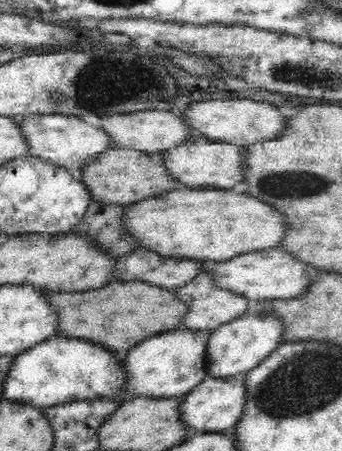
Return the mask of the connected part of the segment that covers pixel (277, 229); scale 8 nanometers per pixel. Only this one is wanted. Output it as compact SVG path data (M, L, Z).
M177 188L127 206L124 225L141 247L161 256L203 263L231 261L241 254L279 246L287 232L283 214L245 194L243 188Z

